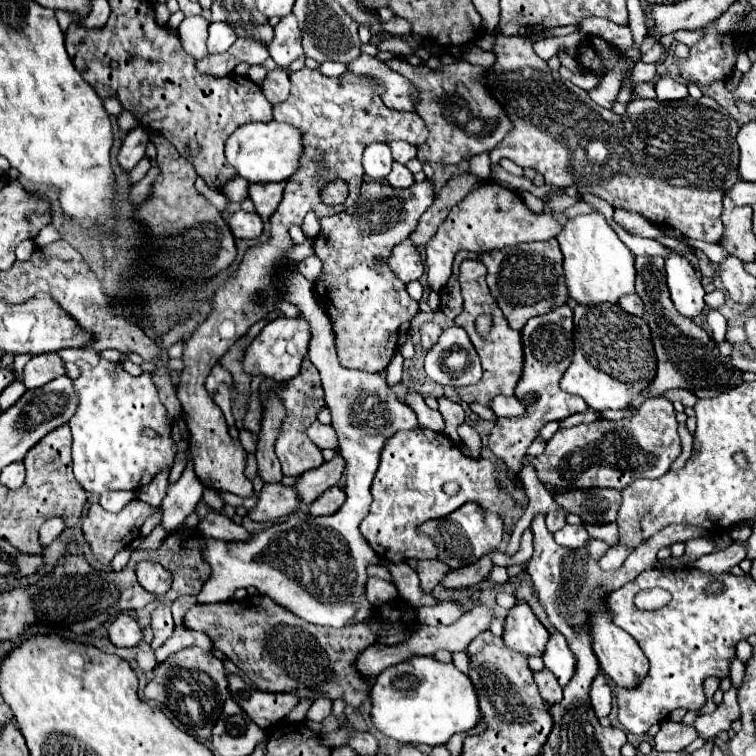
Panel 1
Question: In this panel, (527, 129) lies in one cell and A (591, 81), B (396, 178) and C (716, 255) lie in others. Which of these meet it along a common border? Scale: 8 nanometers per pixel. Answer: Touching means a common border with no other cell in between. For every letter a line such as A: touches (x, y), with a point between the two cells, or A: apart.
A: touches (571, 82)
B: apart
C: touches (702, 240)

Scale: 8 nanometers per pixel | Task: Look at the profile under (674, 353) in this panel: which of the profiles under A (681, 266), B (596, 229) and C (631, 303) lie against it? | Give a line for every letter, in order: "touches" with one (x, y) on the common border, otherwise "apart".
A: touches (670, 296)
B: touches (635, 274)
C: touches (642, 303)

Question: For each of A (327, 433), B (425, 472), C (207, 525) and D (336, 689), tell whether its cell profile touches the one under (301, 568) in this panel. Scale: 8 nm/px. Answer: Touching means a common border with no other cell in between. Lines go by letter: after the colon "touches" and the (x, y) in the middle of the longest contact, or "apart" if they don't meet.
A: touches (336, 435)
B: touches (371, 493)
C: touches (228, 541)
D: touches (306, 620)

